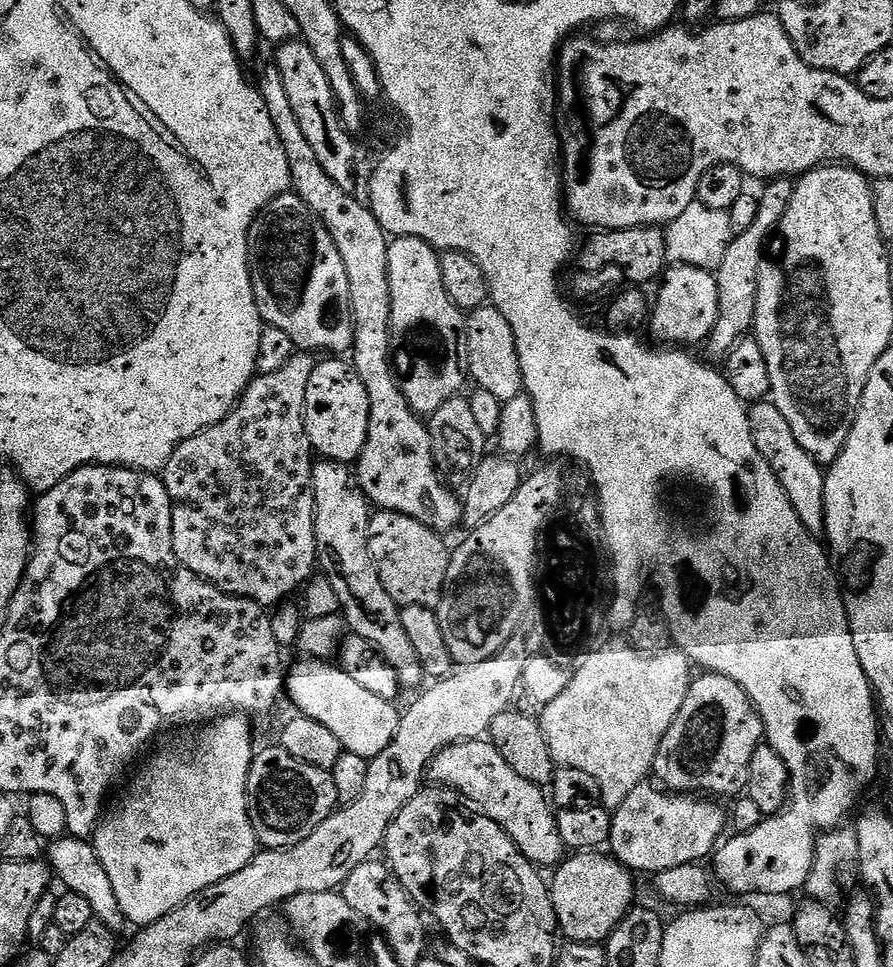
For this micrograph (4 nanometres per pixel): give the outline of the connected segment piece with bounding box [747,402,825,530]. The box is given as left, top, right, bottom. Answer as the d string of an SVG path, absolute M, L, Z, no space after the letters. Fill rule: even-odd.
M756 402L747 409L748 425L754 446L760 451L760 457L772 467L772 473L778 478L790 506L796 517L804 523L805 529L819 529L824 519L824 478L821 465L812 459L812 455L794 438L790 426L786 426L786 418L778 414L778 410L770 402Z

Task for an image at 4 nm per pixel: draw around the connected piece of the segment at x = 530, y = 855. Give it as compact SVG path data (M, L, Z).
M487 739L462 740L442 747L433 756L426 769L437 785L452 788L460 793L469 805L475 806L505 832L526 859L544 870L552 870L561 863L562 845L556 832L556 812L544 797L545 789L526 782L506 766L502 754L494 750Z

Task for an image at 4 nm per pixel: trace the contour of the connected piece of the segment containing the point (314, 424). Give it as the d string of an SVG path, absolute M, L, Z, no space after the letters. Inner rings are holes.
M340 360L317 363L312 369L304 399L304 439L325 461L355 465L368 437L368 391L360 375Z

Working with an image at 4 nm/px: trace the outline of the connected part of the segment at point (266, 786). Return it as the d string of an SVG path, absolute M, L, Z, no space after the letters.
M279 746L259 749L253 755L248 771L248 813L265 849L292 848L336 811L340 788L332 775L327 768L290 758Z

